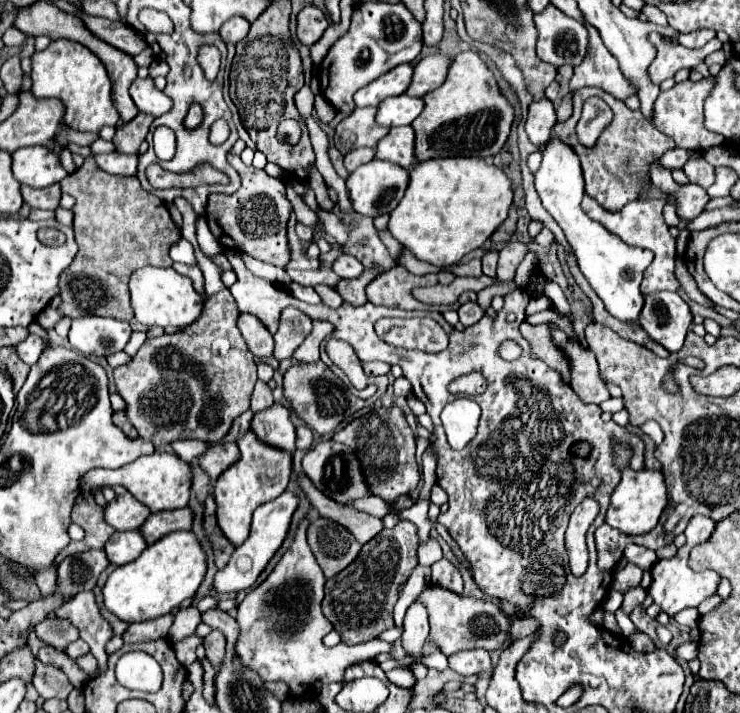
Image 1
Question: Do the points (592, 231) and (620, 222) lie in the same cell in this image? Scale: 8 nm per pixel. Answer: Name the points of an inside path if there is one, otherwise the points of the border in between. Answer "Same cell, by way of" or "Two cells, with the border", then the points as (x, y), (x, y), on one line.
Two cells, with the border (585, 194), (581, 207), (592, 220), (599, 222), (607, 231), (619, 236), (619, 239), (622, 239), (626, 244), (649, 250)

